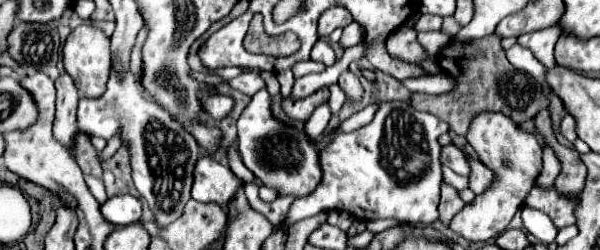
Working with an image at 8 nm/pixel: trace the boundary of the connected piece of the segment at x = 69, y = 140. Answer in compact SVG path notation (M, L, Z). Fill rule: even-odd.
M61 74L55 80L57 88L57 114L53 124L53 134L59 142L65 146L73 146L73 138L77 134L77 102L79 102L79 90L75 82L69 78L69 74Z

